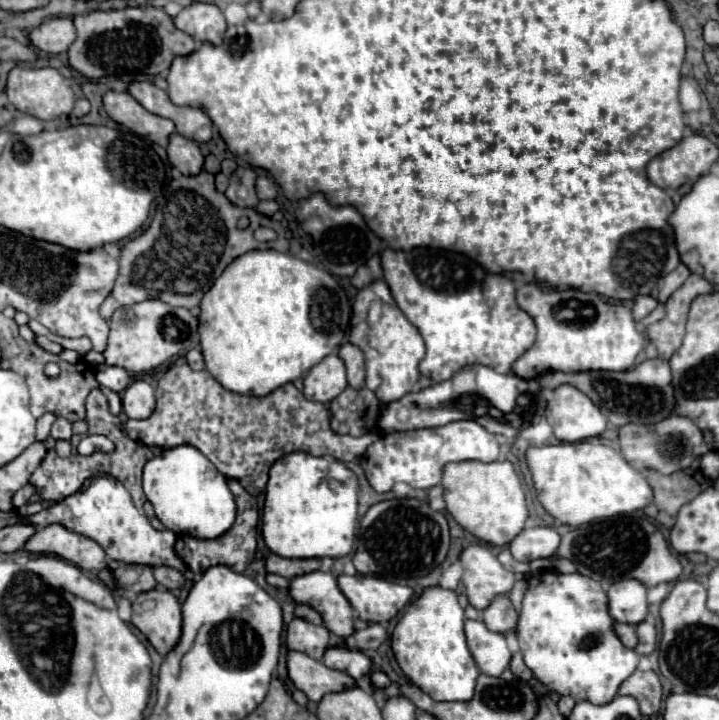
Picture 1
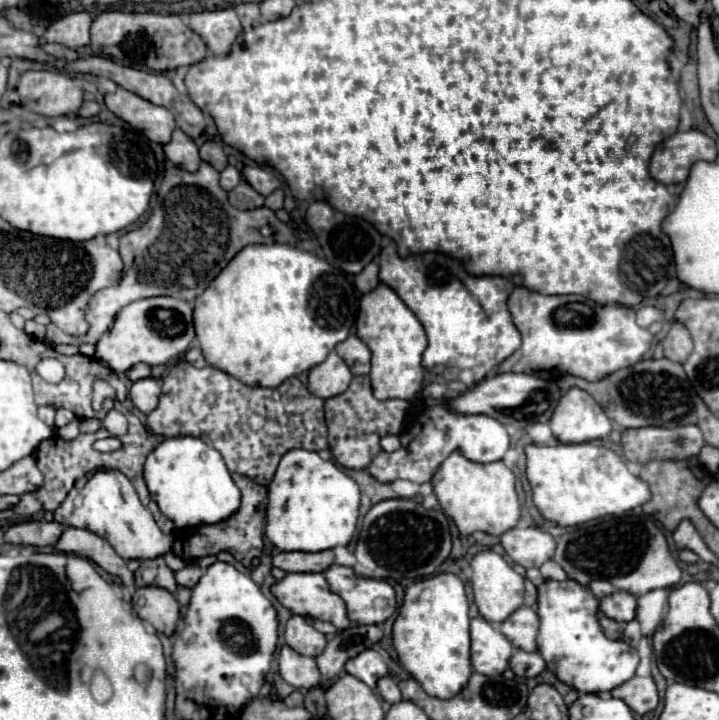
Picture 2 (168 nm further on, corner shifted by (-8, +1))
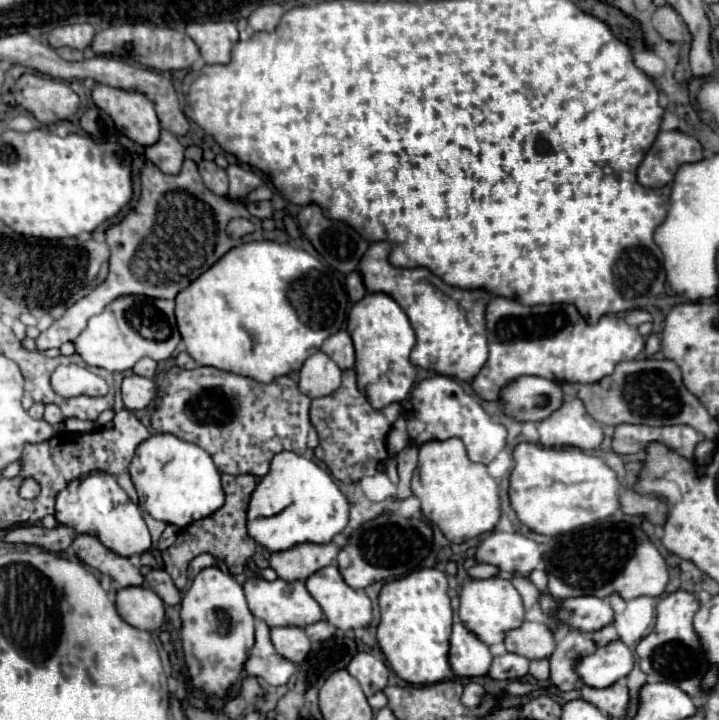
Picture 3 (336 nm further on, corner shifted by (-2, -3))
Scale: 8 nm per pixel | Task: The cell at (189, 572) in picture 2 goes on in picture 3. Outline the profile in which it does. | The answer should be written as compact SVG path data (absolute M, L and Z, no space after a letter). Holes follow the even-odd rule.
M201 554L201 556L197 556L191 564L189 564L189 572L187 572L187 578L189 578L189 582L203 570L203 568L207 568L207 566L213 566L215 564L215 558L213 556L209 556L209 554Z

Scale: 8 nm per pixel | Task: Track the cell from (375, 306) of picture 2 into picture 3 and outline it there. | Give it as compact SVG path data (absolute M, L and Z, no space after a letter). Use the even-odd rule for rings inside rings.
M383 292L367 294L363 300L353 304L347 330L353 338L357 354L355 370L359 390L367 394L371 406L383 408L391 402L405 400L415 384L415 366L409 362L409 354L415 346L415 332L399 304Z

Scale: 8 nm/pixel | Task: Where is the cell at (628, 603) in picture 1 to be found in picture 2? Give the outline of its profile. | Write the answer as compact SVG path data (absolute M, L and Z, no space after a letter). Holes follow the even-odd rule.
M613 592L599 600L599 612L607 618L613 618L615 622L629 622L635 618L637 610L637 598L629 592Z

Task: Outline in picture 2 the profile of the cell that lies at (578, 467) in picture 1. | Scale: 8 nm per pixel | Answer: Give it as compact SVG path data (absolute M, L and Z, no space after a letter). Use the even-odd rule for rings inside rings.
M529 444L527 454L527 480L531 484L533 502L545 520L557 526L577 526L601 516L617 516L651 500L649 486L629 472L623 458L611 448L585 444Z

